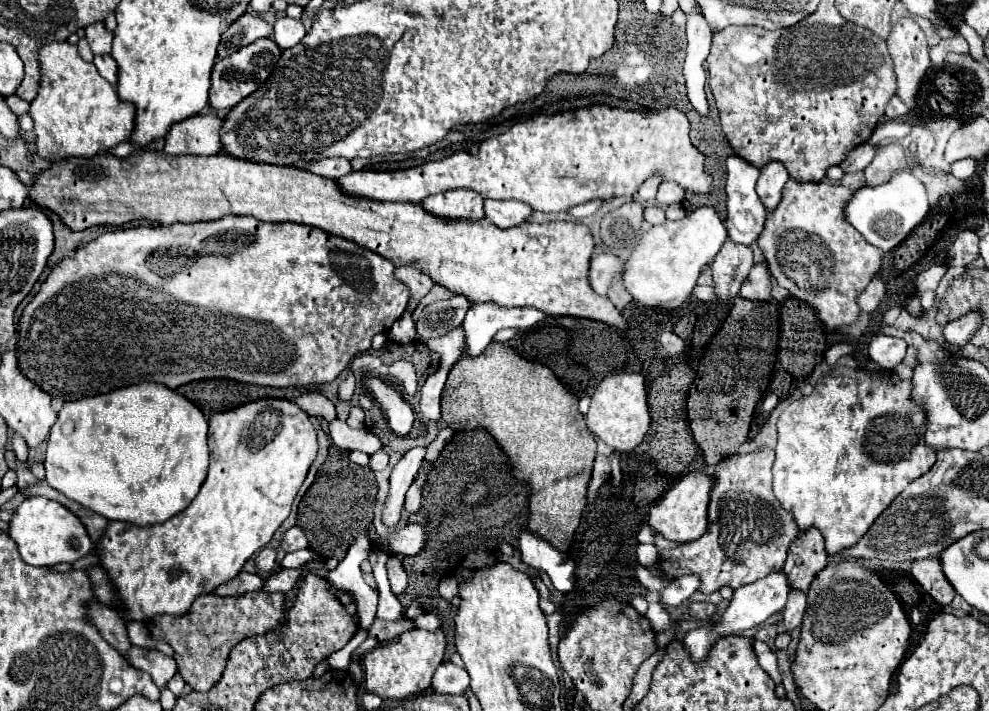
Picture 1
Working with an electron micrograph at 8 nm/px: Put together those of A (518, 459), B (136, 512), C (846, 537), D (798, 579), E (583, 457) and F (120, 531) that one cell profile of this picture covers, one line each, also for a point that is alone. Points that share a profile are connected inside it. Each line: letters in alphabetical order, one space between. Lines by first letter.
A E
B
C
D
F

